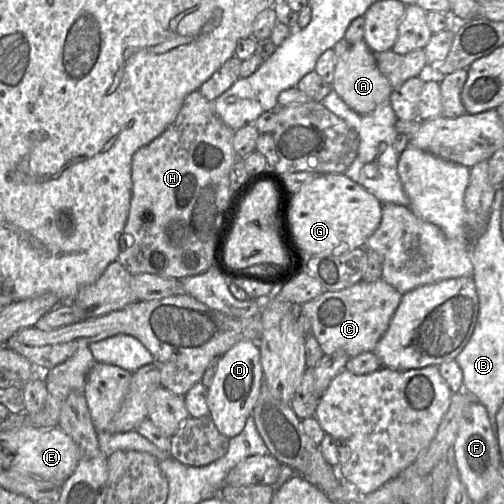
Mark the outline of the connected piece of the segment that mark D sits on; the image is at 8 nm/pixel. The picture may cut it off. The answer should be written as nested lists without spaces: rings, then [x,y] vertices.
[[[240,341],[220,357],[207,395],[209,416],[220,433],[230,439],[242,432],[260,395],[262,381],[260,350],[254,342]]]

